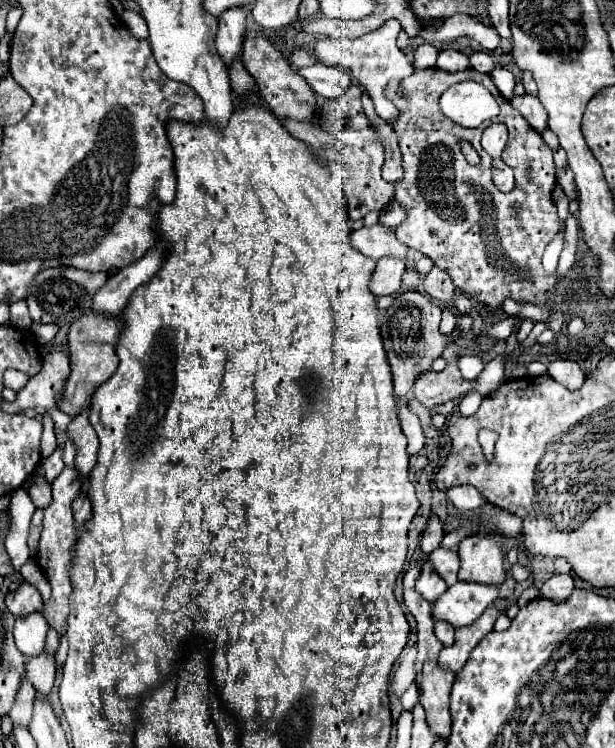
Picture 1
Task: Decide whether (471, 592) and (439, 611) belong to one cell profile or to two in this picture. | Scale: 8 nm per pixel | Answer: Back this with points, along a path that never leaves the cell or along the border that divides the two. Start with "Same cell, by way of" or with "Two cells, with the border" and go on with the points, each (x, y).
Same cell, by way of (454, 595)

